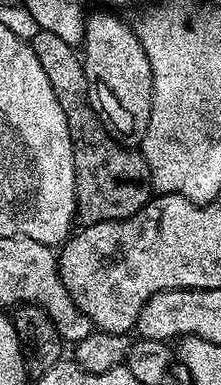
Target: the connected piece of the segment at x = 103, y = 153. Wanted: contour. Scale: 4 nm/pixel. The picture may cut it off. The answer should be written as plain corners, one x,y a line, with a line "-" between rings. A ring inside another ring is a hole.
38,30
32,38
33,53
39,58
39,66
43,66
43,74
47,74
47,82
51,82
51,90
55,90
55,98
59,98
59,106
63,106
63,114
67,114
67,126
73,132
73,157
75,158
75,182
77,183
77,216
82,225
98,224
108,220
122,220
140,210
151,199
149,183
149,167
140,151
119,143
103,126
97,117
93,104
89,101
89,87
85,72
79,72
83,63
78,49
67,50
67,42
59,42
55,34

